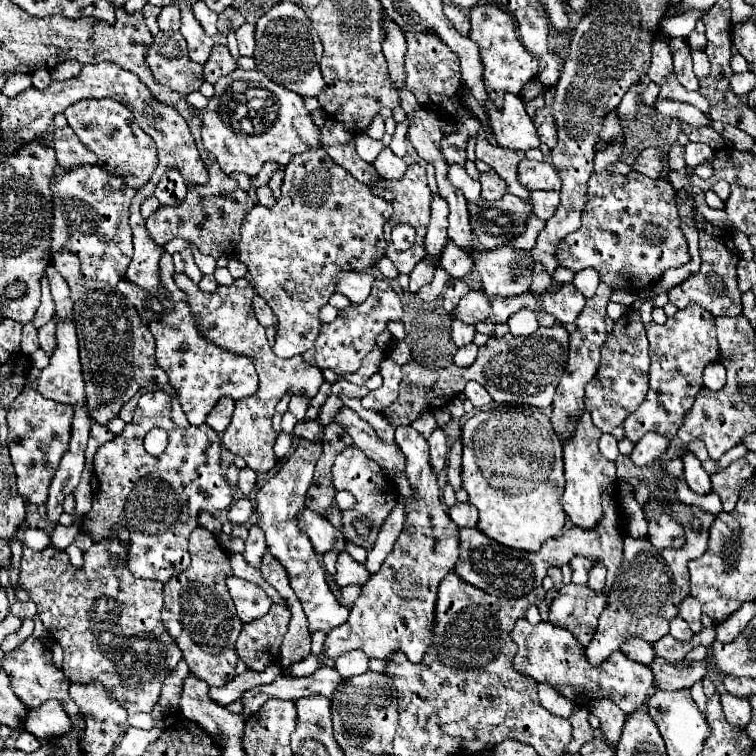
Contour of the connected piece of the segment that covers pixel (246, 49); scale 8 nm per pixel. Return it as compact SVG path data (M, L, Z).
M243 23L235 33L237 33L237 43L239 43L239 53L251 57L253 55L253 49L255 49L255 41L253 41L255 25Z

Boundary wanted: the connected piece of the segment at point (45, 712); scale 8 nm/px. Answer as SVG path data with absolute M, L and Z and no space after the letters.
M49 699L37 709L29 709L23 729L33 733L37 739L59 739L67 731L71 731L71 717L63 713L63 705L57 699Z

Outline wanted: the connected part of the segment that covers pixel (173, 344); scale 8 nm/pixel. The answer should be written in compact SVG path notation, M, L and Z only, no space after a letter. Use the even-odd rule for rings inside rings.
M167 251L161 255L161 287L171 297L173 309L165 309L155 295L147 295L137 283L127 283L127 279L121 279L117 289L129 297L129 301L139 311L143 323L151 329L155 343L157 343L157 363L159 367L169 375L171 387L177 391L177 399L189 419L191 425L205 423L207 413L215 407L215 403L229 395L233 399L245 399L249 395L255 395L255 389L259 387L257 371L245 355L235 355L229 351L223 351L223 347L215 347L215 343L207 343L203 335L199 335L195 315L191 315L191 309L187 307L187 295L175 287L175 269L173 259Z

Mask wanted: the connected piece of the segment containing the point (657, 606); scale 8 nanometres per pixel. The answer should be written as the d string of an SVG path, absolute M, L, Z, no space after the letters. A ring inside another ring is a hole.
M673 503L669 505L673 517L685 525L687 547L681 549L655 549L647 537L633 539L625 537L625 557L619 569L619 575L609 591L609 601L603 613L599 615L599 627L593 635L591 643L585 647L585 657L591 665L601 665L613 651L617 651L625 639L641 637L645 641L659 641L663 635L669 633L669 621L679 613L679 603L685 595L689 595L689 575L687 575L687 561L697 559L707 549L709 527L715 519L711 513L701 511L695 505ZM701 517L701 529L695 531L691 527L691 519Z

